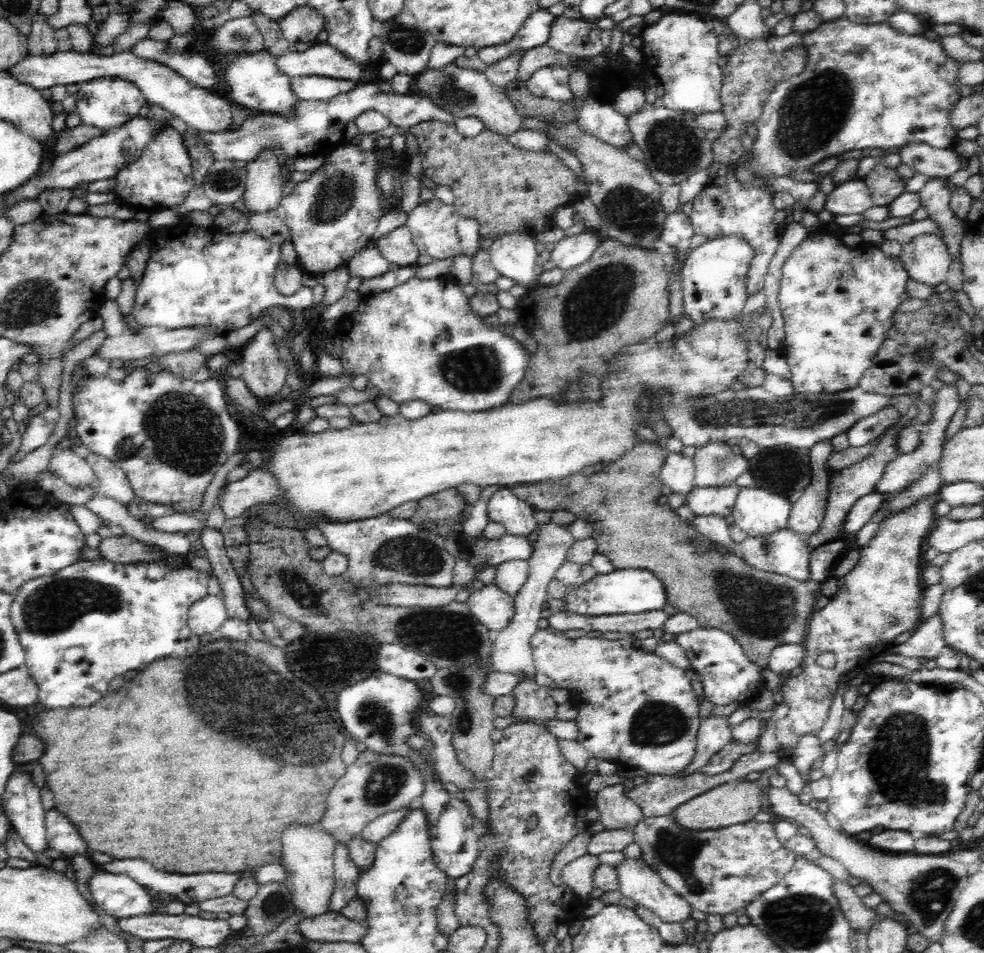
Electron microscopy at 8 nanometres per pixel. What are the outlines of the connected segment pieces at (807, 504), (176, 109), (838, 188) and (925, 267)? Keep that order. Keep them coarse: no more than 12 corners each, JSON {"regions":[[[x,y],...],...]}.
{"regions":[[[830,441],[810,448],[811,479],[788,525],[812,534],[825,515]],[[56,52],[8,73],[37,89],[110,76],[133,82],[200,132],[233,124],[233,103],[136,56]],[[863,180],[836,184],[824,210],[862,214],[875,204]],[[940,237],[904,244],[899,260],[910,279],[935,287],[954,259]]]}

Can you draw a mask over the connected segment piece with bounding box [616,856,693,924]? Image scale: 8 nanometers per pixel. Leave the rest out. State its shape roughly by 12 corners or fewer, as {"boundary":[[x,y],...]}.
{"boundary":[[641,858],[616,867],[618,888],[664,922],[691,917],[692,907]]}

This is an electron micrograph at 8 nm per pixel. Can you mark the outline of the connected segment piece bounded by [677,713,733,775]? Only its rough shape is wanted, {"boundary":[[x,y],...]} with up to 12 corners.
{"boundary":[[728,716],[701,719],[694,760],[677,774],[706,766],[733,741]]}

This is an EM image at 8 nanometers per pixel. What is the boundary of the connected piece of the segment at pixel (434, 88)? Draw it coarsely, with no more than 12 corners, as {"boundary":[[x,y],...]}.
{"boundary":[[426,68],[412,93],[430,97],[452,119],[476,117],[497,134],[523,118],[486,73]]}

